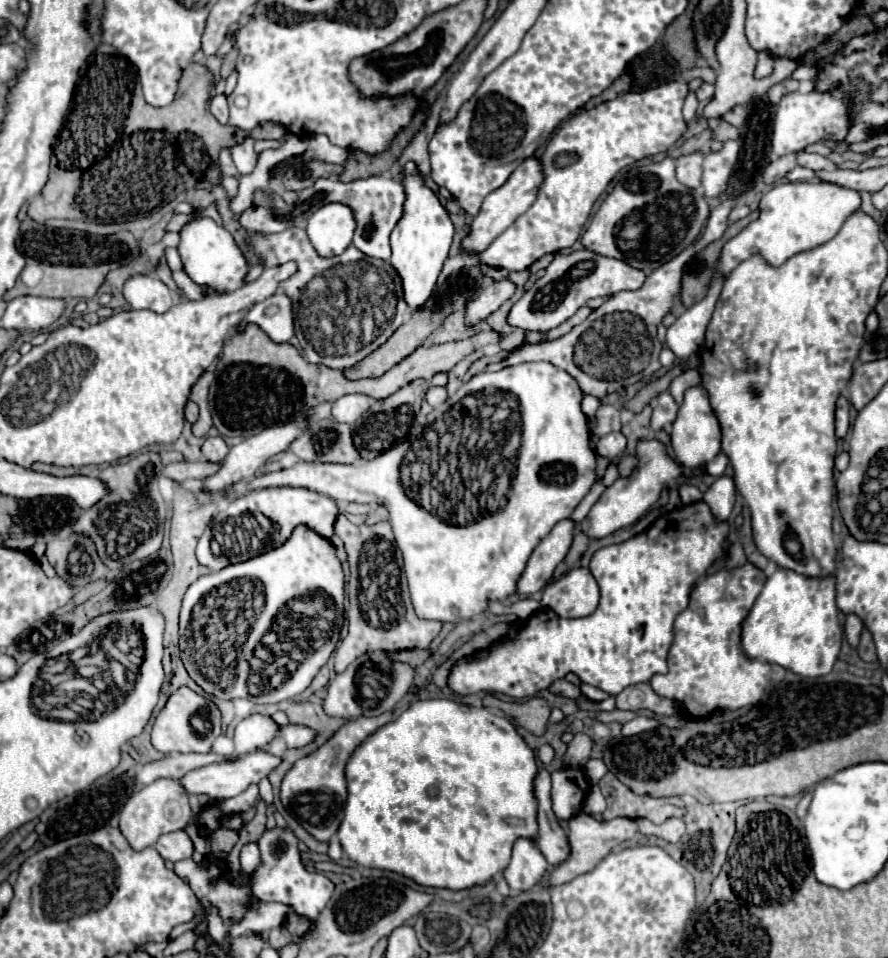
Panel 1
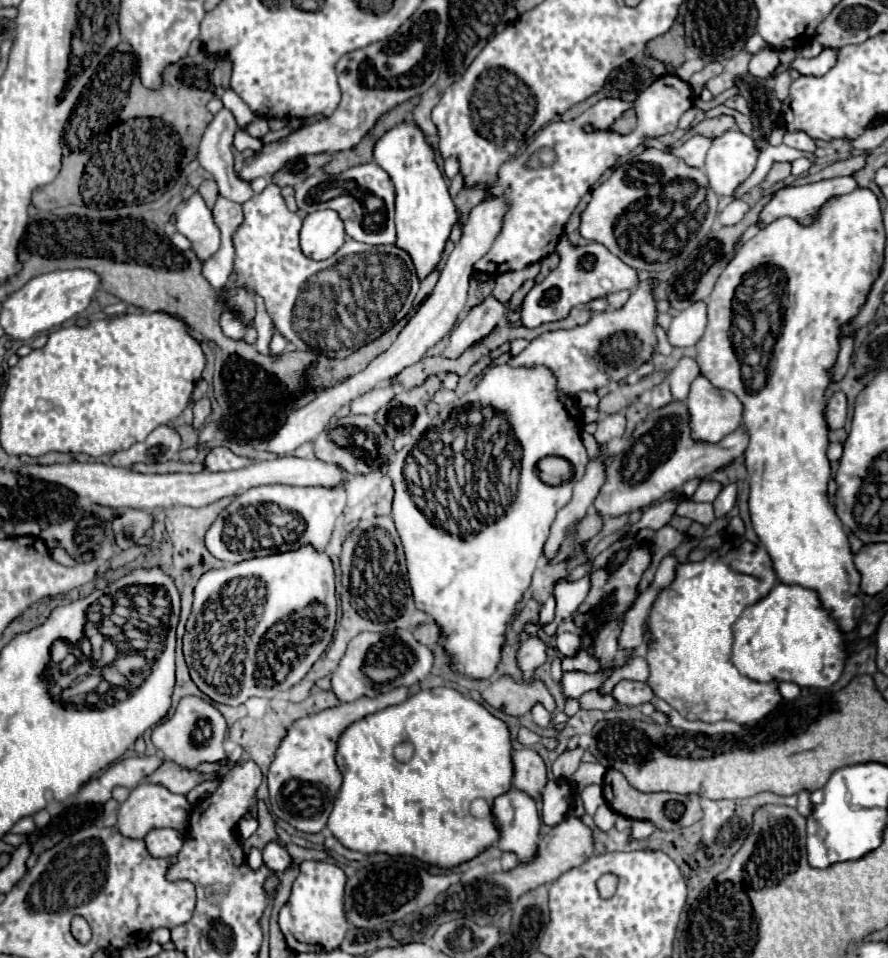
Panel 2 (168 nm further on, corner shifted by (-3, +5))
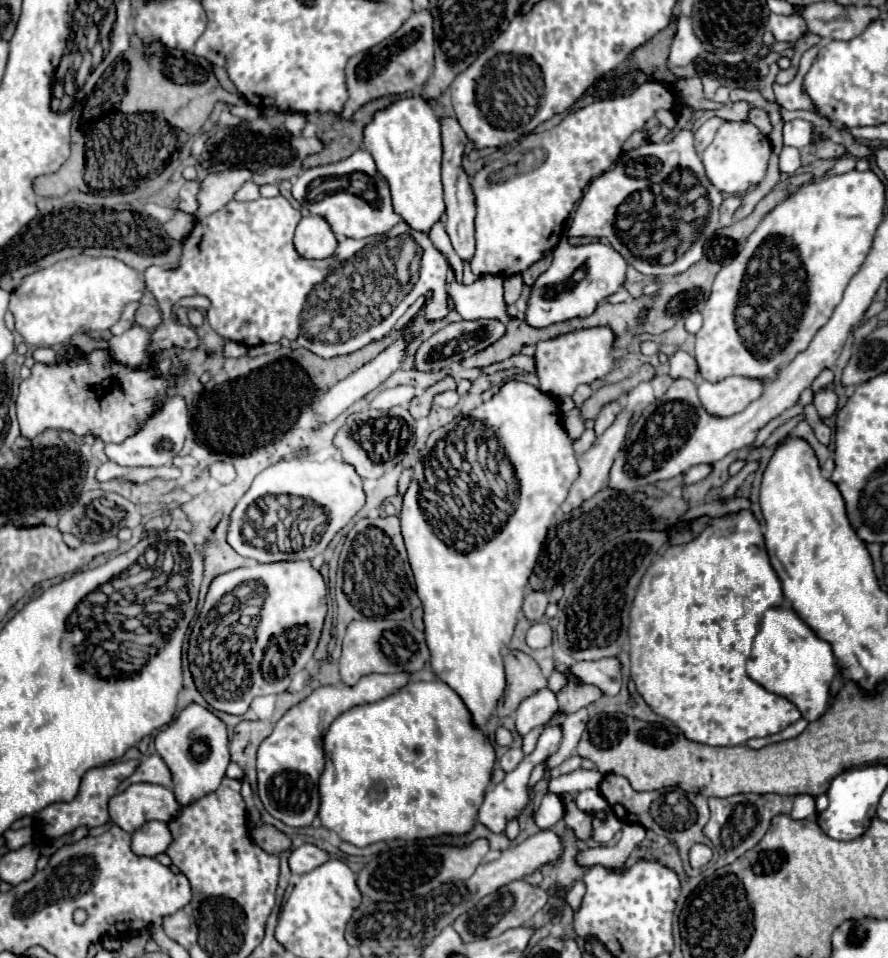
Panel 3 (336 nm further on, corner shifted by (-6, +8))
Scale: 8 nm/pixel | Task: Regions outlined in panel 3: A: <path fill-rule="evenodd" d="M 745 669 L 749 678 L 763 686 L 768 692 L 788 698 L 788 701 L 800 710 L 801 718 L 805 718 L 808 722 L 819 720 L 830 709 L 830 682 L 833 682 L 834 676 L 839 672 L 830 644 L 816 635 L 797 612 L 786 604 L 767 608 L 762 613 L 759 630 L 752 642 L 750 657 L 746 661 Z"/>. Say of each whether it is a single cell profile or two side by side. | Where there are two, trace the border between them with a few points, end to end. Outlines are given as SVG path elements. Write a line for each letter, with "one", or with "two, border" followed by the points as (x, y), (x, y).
A: one

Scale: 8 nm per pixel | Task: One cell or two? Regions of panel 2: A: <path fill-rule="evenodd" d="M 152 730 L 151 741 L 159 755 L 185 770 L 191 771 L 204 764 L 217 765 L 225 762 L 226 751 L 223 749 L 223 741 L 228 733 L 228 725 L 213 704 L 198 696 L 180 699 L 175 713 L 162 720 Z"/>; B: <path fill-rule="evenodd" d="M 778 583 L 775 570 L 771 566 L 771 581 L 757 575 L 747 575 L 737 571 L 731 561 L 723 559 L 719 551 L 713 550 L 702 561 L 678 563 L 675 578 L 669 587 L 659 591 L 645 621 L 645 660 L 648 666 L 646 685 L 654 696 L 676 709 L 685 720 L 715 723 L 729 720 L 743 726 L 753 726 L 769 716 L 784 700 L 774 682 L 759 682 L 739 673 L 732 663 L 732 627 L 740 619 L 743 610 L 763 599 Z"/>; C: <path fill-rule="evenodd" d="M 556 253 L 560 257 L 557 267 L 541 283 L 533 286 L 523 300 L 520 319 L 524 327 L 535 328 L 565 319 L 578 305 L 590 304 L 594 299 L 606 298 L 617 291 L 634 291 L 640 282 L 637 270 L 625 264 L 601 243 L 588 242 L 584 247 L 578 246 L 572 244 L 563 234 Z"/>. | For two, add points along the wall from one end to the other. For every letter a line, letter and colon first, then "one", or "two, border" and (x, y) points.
A: one
B: one
C: one

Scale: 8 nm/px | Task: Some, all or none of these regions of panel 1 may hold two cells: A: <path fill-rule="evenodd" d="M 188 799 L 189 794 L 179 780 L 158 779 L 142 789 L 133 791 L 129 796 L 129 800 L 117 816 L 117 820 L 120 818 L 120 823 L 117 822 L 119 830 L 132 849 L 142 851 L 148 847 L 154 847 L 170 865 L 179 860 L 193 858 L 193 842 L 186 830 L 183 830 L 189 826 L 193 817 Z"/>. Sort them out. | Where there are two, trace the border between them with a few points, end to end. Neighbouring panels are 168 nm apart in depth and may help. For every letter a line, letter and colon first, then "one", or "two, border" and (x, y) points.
A: two, border (182, 829), (165, 833), (154, 846)

